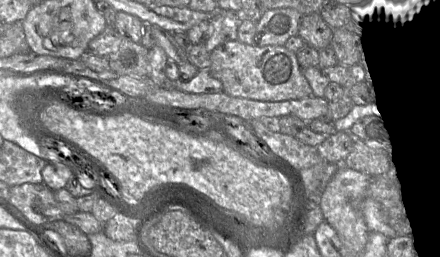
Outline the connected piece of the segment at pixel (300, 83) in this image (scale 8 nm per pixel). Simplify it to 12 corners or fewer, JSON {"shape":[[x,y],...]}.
{"shape":[[226,41],[209,72],[235,97],[312,96],[285,45]]}

